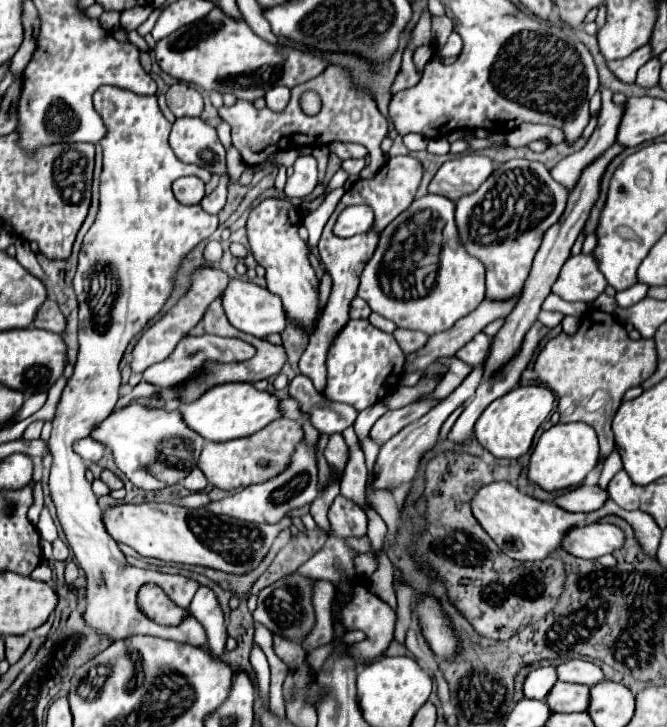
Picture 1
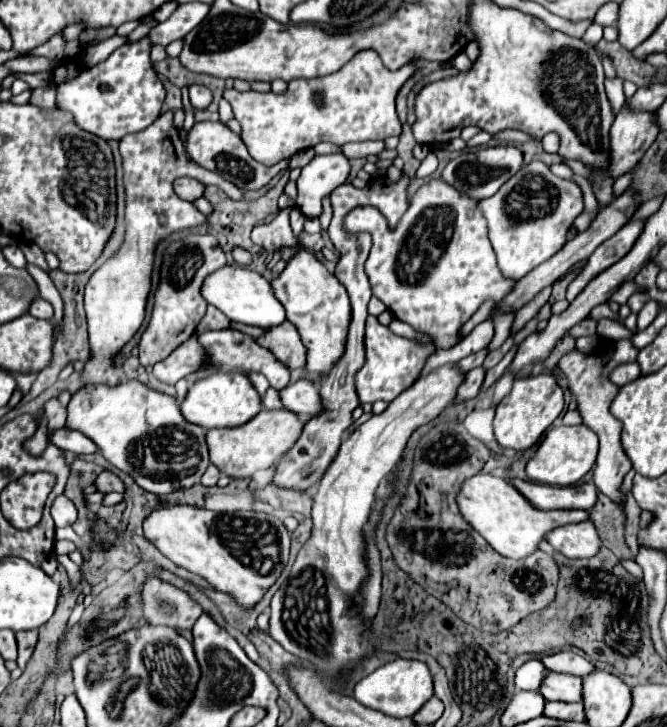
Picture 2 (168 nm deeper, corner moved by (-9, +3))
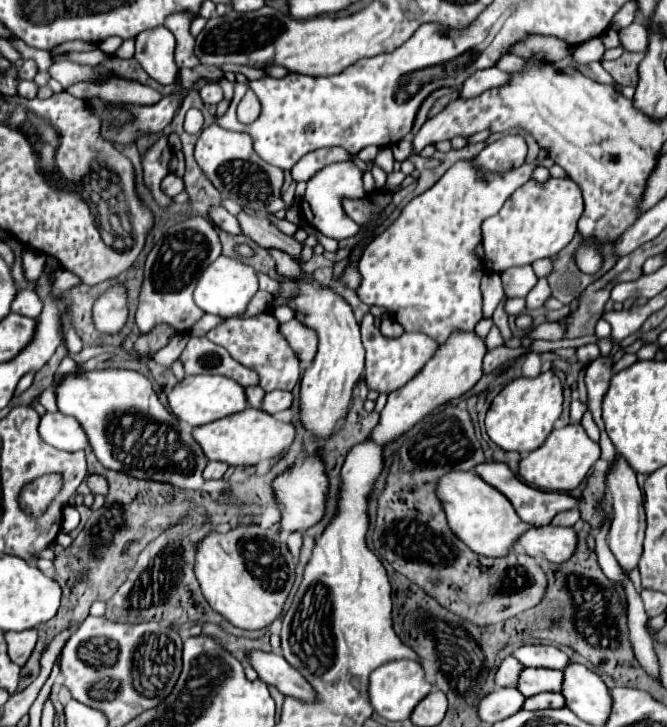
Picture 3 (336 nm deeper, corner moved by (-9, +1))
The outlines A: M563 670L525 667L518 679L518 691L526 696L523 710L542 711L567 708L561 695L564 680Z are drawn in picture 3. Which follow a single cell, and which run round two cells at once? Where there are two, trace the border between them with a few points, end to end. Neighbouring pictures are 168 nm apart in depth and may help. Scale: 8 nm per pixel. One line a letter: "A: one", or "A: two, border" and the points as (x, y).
A: two, border (560, 693), (543, 691), (527, 698)

